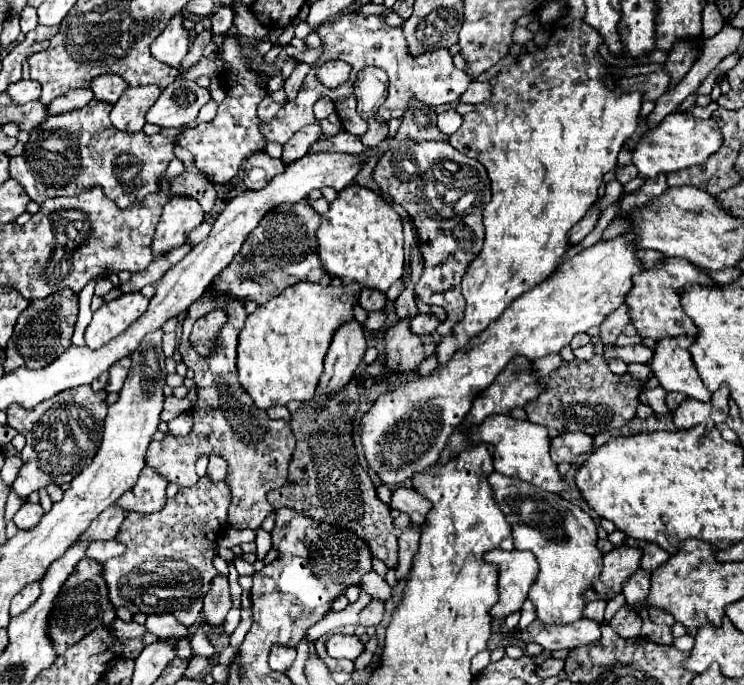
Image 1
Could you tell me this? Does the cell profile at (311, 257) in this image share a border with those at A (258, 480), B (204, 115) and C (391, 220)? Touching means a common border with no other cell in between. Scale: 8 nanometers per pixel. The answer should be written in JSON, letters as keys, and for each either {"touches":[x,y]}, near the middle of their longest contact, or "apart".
{"A":{"touches":[229,297]},"B":"apart","C":{"touches":[317,250]}}

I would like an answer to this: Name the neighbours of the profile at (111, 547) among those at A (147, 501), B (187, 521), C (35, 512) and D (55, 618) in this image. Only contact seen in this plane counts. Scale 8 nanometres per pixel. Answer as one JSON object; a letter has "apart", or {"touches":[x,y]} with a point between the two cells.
{"A":"apart","B":{"touches":[120,554]},"C":"apart","D":{"touches":[92,560]}}

